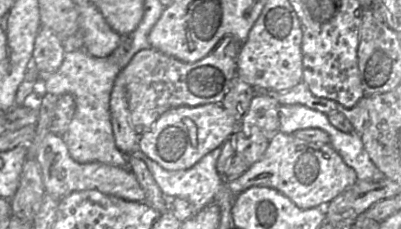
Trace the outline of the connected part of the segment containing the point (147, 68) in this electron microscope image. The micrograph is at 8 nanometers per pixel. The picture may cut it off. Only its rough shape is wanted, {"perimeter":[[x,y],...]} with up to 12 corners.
{"perimeter":[[225,37],[195,63],[153,48],[123,77],[141,135],[173,108],[221,104],[241,46]]}

